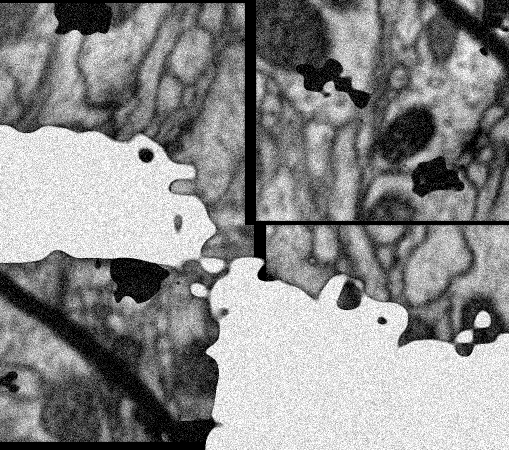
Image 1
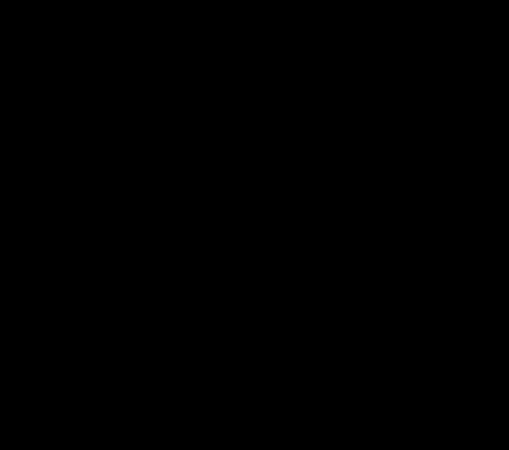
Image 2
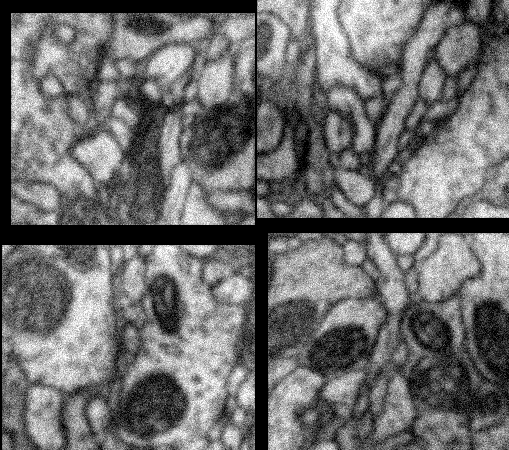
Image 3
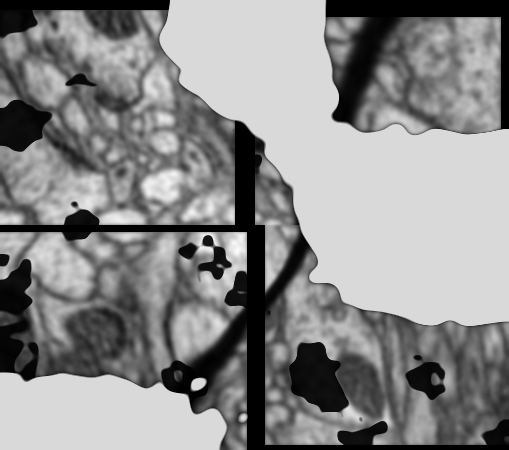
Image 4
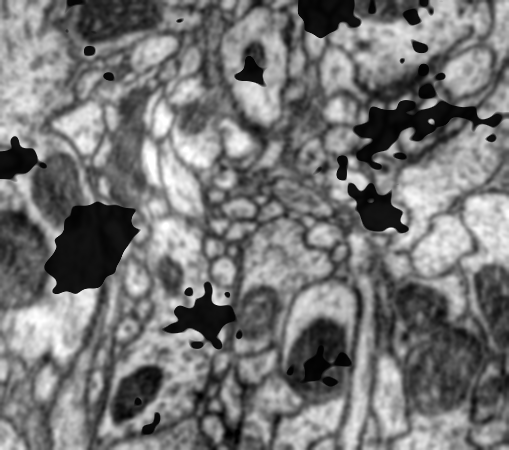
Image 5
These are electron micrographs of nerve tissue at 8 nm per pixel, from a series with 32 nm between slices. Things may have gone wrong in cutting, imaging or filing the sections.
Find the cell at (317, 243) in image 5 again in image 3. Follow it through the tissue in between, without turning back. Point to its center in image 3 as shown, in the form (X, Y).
(355, 253)

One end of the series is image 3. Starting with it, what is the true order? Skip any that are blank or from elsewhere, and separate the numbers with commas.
3, 1, 4, 5

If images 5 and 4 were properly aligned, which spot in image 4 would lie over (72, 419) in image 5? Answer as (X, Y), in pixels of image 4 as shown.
(418, 410)

